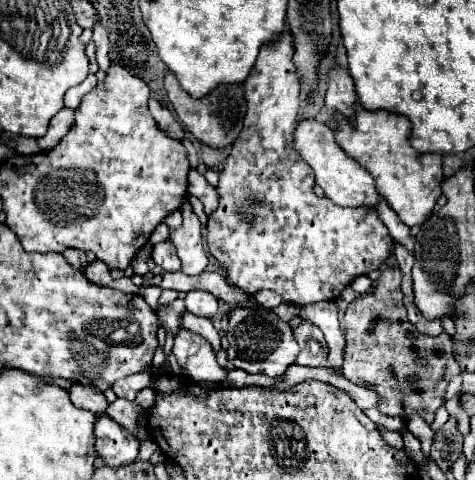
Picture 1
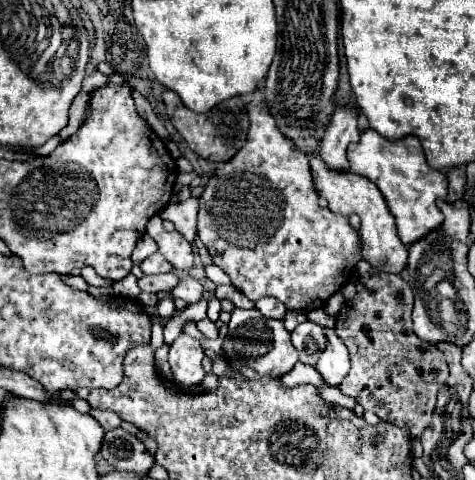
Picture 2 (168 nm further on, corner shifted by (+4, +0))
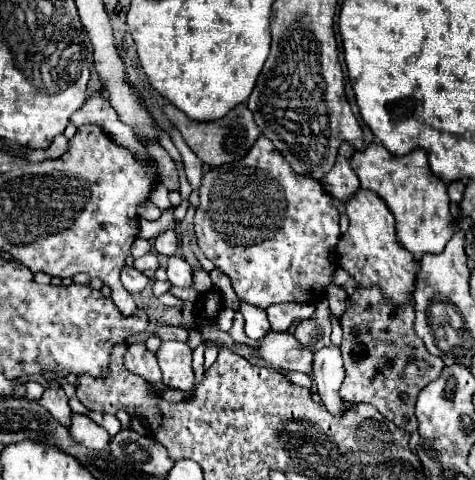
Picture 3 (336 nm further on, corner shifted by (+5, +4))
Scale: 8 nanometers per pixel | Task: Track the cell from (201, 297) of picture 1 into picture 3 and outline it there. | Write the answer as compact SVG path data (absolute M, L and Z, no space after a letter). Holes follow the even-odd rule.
M179 255L169 257L167 277L169 277L169 281L171 281L175 287L191 287L191 285L193 285L191 265L189 265L183 257L179 257Z

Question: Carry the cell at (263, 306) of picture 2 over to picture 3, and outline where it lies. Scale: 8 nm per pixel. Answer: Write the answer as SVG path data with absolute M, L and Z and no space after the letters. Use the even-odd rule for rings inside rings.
M283 303L267 309L273 331L287 331L295 319L309 319L315 311L311 303Z

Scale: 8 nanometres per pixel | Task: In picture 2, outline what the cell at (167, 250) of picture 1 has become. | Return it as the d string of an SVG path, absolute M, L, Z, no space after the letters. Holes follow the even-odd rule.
M152 253L150 257L146 257L140 265L140 269L144 271L144 275L156 275L156 273L168 273L174 267L160 255L160 253Z

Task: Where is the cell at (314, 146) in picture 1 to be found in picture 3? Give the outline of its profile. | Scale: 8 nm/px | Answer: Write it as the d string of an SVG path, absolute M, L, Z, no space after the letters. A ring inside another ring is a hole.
M359 189L357 195L345 203L345 211L349 215L349 229L337 243L339 267L345 269L359 287L377 285L389 303L397 307L407 305L413 299L411 295L415 291L419 263L409 251L397 245L393 215L375 193L369 193L365 189Z

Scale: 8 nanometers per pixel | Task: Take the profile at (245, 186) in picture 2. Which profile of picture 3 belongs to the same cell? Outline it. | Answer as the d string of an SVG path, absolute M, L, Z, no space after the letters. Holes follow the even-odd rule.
M259 137L257 145L253 145L253 149L247 153L247 157L243 157L237 163L229 163L229 165L221 165L211 169L209 173L203 175L203 185L199 189L199 197L201 197L201 205L195 211L195 233L197 233L197 243L201 247L201 251L207 255L207 259L211 259L221 271L225 271L233 283L233 289L237 293L237 297L249 305L267 309L269 305L275 303L317 303L319 299L323 299L325 287L329 285L329 281L333 279L333 273L337 269L337 255L335 255L335 245L339 241L339 211L333 205L333 199L327 195L327 191L323 189L323 185L319 181L313 181L309 177L297 177L297 173L293 173L293 169L289 167L289 163L277 153L277 149L273 149L273 143L267 141L265 137Z

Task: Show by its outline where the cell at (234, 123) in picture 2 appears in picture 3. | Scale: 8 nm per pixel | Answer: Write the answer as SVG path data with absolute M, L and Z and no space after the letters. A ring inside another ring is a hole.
M165 105L165 115L167 119L181 131L183 139L187 141L187 145L193 149L193 153L207 165L211 167L219 167L219 165L225 165L225 163L233 163L233 161L239 161L243 159L249 149L253 147L253 143L261 137L261 131L257 129L255 121L253 121L253 115L249 113L249 109L245 105L237 105L233 111L229 111L223 119L219 121L209 121L209 123L197 123L197 121L191 121L185 113L181 113L177 107L173 105Z

